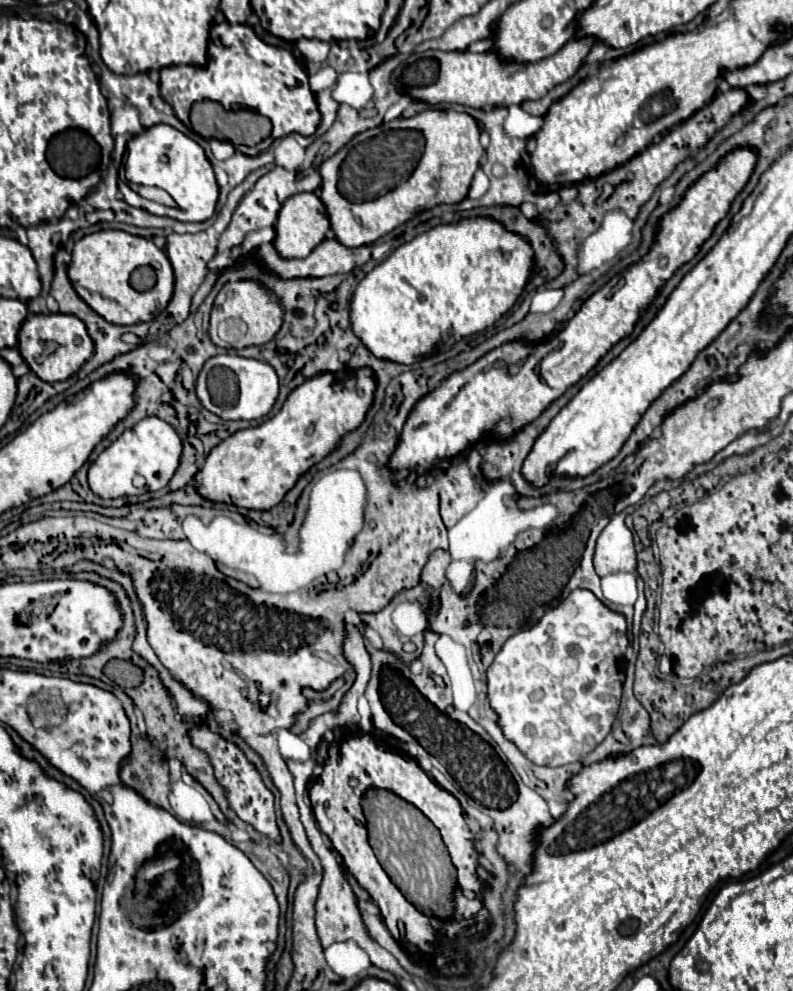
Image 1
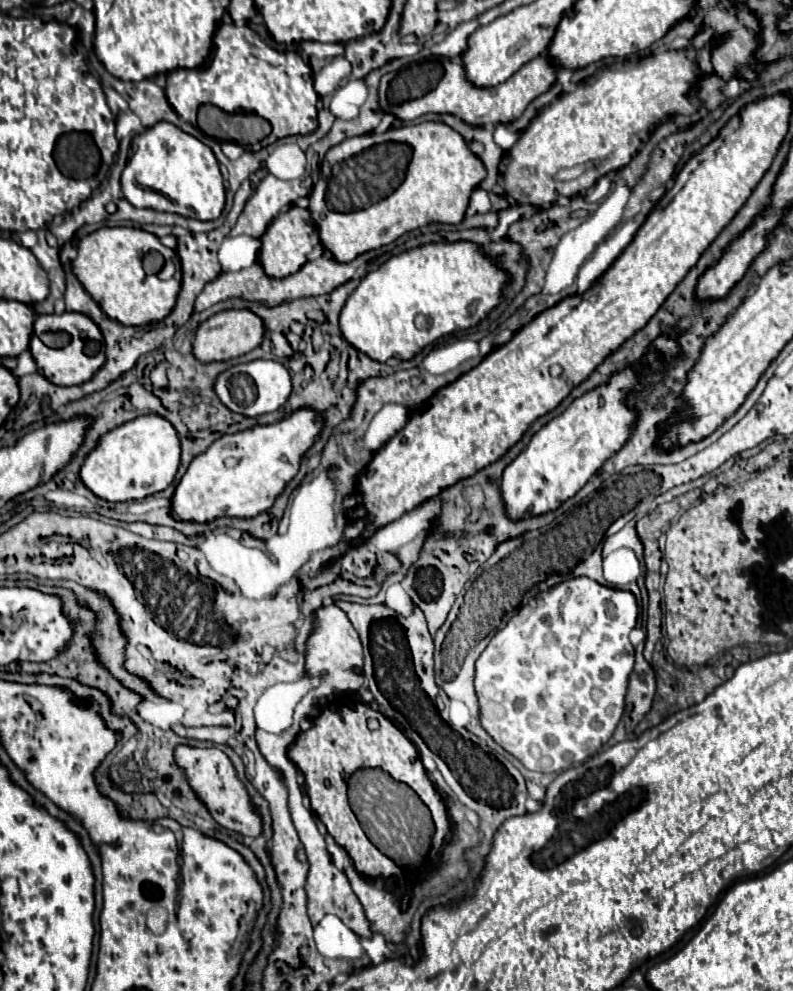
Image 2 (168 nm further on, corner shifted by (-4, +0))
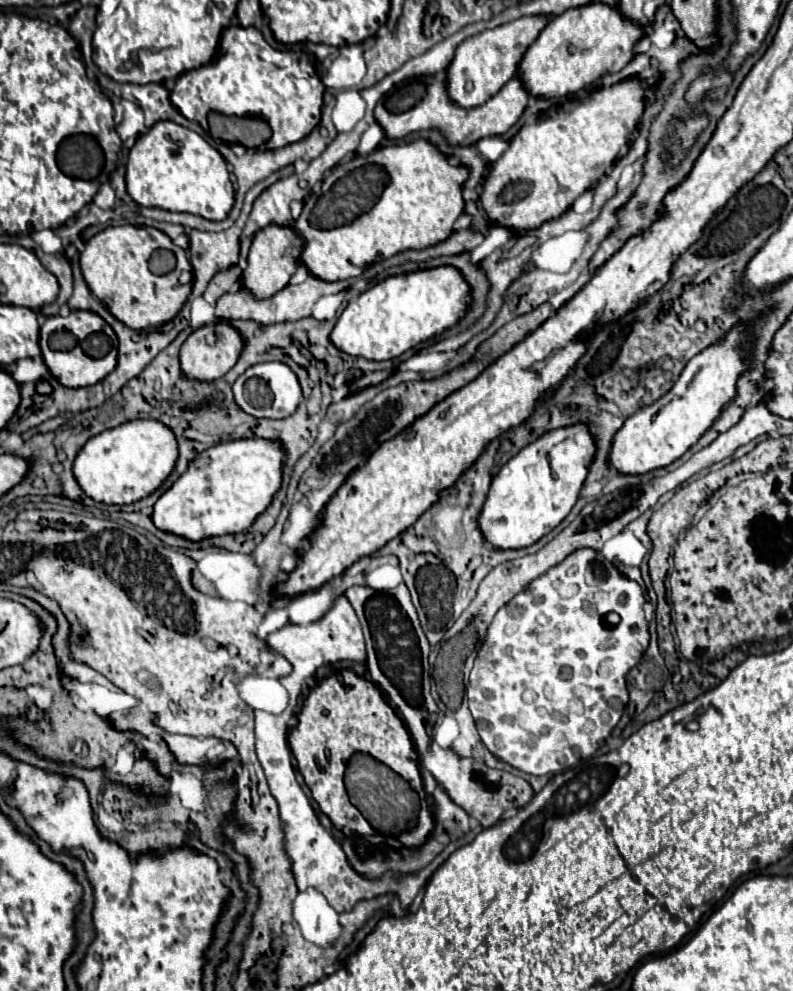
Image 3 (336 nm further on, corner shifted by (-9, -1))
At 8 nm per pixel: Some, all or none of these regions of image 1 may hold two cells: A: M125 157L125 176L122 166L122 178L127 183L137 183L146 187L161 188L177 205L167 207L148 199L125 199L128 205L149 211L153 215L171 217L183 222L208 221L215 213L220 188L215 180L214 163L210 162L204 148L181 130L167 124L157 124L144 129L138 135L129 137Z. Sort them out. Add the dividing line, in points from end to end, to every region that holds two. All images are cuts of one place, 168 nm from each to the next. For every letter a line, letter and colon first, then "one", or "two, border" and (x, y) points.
A: one

